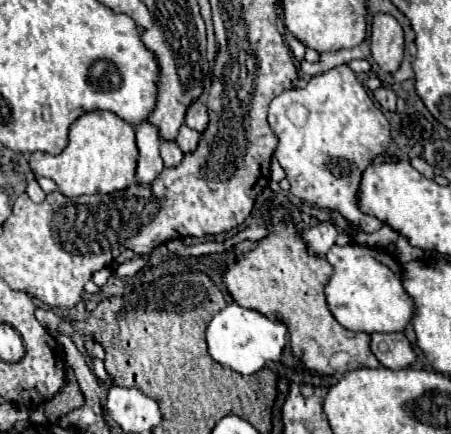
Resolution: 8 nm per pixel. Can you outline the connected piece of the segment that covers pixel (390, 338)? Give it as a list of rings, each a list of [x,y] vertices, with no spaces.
[[[402,332],[372,334],[372,352],[390,370],[408,368],[416,362],[416,352]]]

